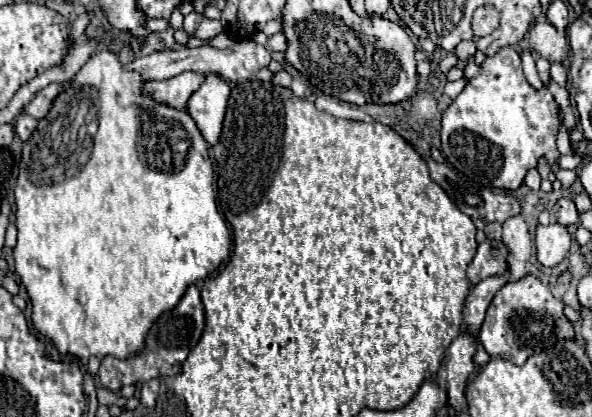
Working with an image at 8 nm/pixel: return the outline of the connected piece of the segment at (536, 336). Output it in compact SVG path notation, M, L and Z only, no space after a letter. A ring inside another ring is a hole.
M528 274L518 282L508 282L504 288L496 292L492 304L488 306L478 340L492 358L508 356L516 366L520 366L528 360L528 356L546 350L548 346L560 340L574 338L574 328L562 314L562 308L564 304L556 300L552 292L536 276ZM512 338L514 338L514 348L510 342Z

